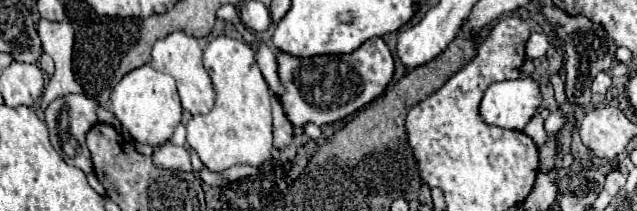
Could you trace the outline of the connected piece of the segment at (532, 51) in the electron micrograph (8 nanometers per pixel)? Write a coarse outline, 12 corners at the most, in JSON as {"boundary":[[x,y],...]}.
{"boundary":[[532,33],[526,43],[528,59],[546,53],[548,37],[544,33]]}

